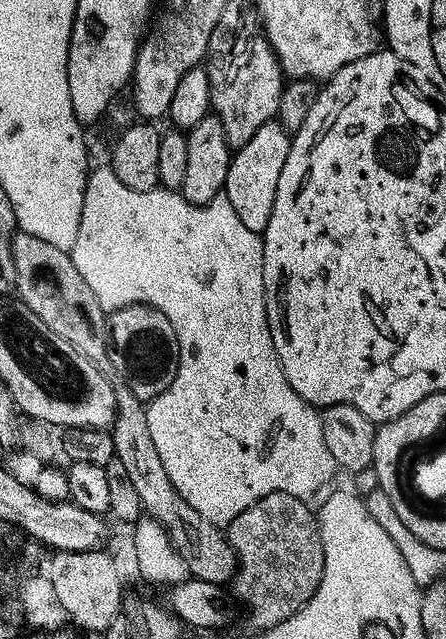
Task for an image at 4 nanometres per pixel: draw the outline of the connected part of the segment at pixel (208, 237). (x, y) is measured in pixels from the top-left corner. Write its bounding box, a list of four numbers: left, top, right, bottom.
[72,166,338,525]

